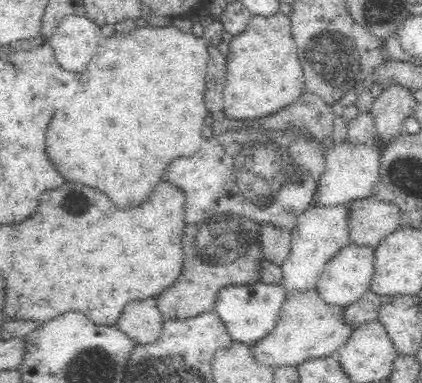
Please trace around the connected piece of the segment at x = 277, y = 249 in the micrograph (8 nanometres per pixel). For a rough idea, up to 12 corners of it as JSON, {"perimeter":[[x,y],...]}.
{"perimeter":[[262,224],[262,250],[279,266],[292,253],[292,231]]}

